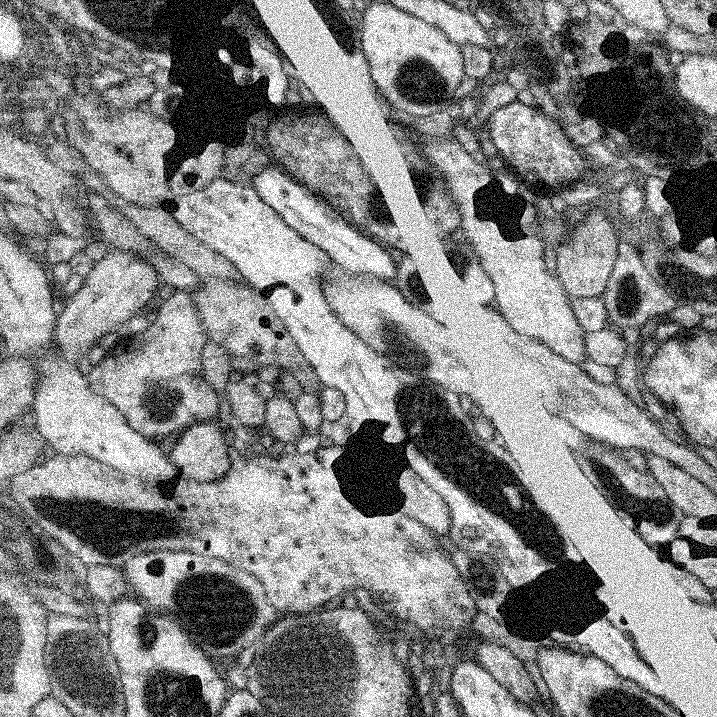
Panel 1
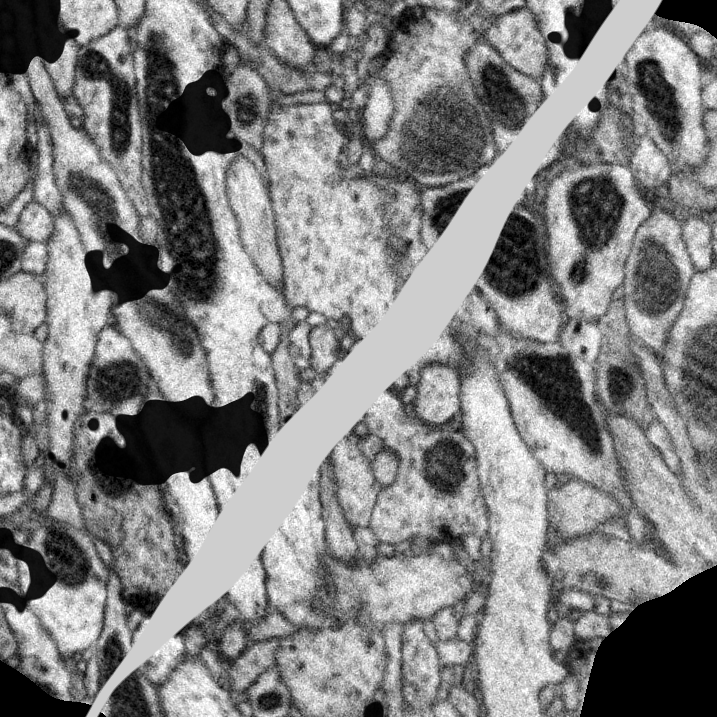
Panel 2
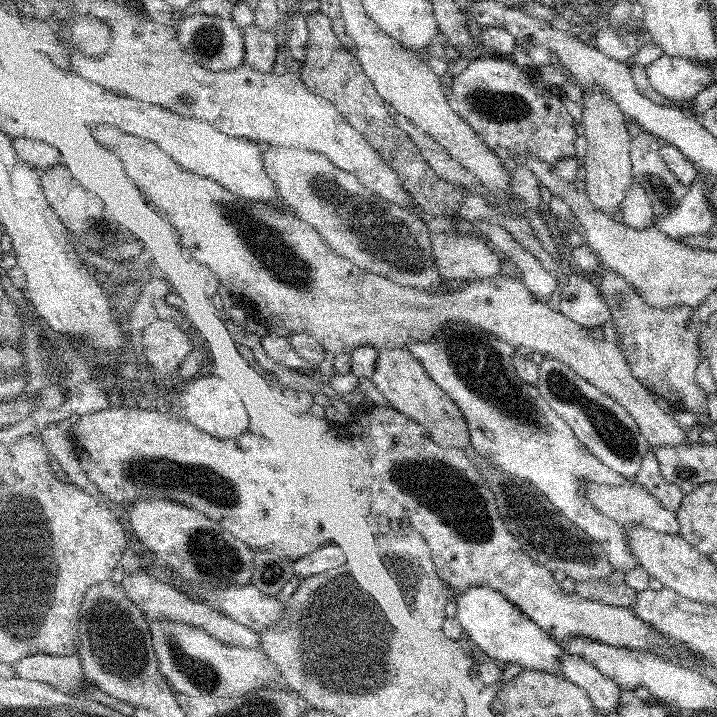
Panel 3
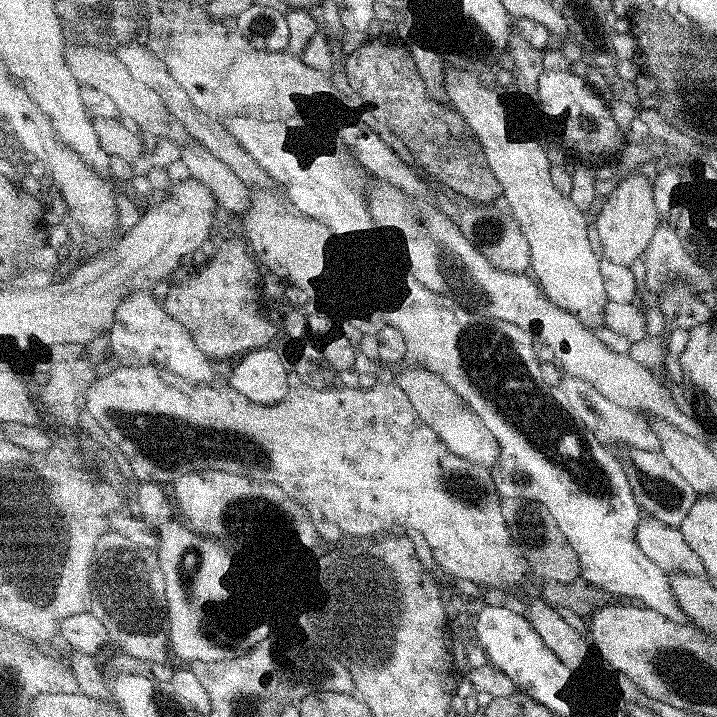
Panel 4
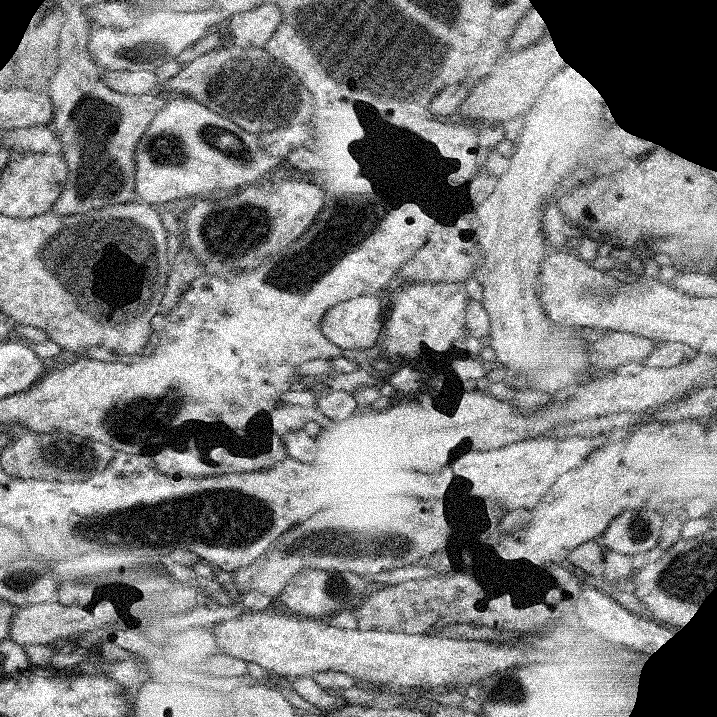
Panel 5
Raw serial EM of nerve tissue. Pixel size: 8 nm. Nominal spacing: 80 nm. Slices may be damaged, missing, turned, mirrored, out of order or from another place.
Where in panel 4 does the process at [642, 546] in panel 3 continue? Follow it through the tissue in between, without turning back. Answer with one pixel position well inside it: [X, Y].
[710, 609]

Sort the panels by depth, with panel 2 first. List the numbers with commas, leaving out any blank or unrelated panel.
2, 1, 4, 5, 3

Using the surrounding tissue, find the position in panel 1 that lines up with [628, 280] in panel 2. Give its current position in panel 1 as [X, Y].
[99, 650]

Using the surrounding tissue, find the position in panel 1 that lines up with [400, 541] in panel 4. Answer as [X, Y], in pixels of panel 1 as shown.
[356, 603]

